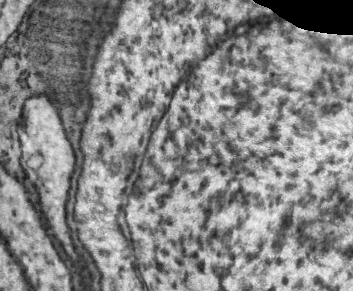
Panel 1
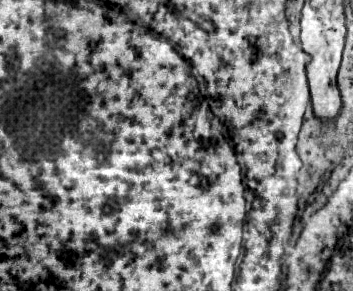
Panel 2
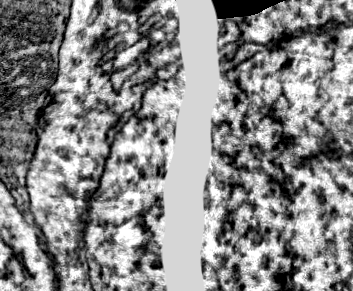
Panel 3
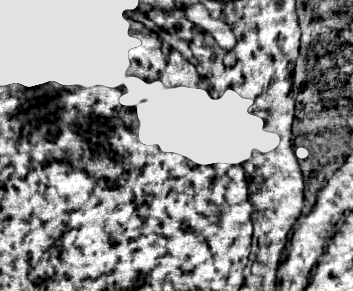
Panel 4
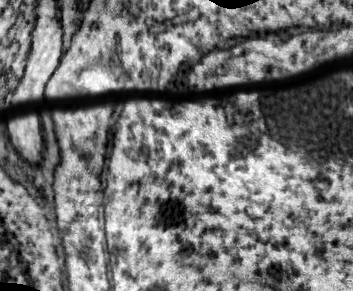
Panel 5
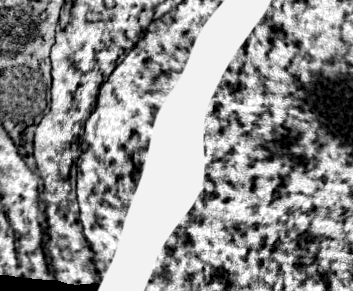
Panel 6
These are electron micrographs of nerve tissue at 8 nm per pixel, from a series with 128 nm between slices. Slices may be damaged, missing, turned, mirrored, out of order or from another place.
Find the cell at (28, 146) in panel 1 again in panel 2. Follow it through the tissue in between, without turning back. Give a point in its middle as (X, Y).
(323, 30)

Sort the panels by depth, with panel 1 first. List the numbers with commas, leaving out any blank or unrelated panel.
1, 5, 2, 6, 4, 3

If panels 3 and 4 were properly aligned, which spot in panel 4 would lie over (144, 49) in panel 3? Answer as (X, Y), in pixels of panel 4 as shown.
(211, 36)

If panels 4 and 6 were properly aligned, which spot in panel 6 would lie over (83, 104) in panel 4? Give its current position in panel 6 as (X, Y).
(298, 104)

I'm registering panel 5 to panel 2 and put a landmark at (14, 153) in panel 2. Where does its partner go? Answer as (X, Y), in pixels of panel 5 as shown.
(339, 161)

